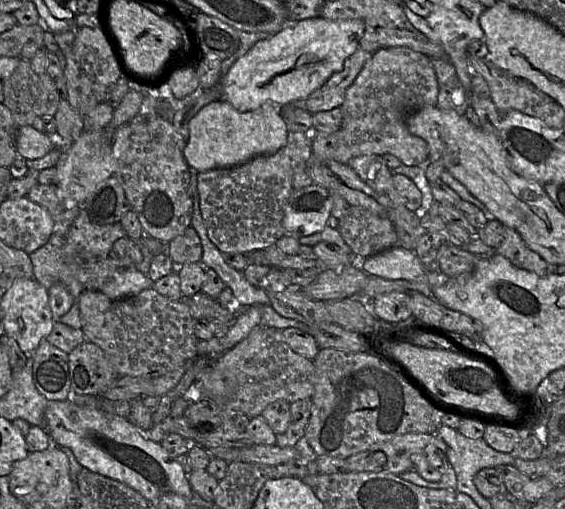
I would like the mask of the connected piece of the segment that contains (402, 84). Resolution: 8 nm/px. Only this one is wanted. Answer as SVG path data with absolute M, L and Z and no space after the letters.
M407 47L382 48L373 53L346 92L340 106L343 116L341 128L332 134L313 132L312 156L348 164L349 160L363 155L392 154L407 166L419 166L429 158L427 142L410 133L407 120L426 107L437 106L439 84L432 60L421 52Z

